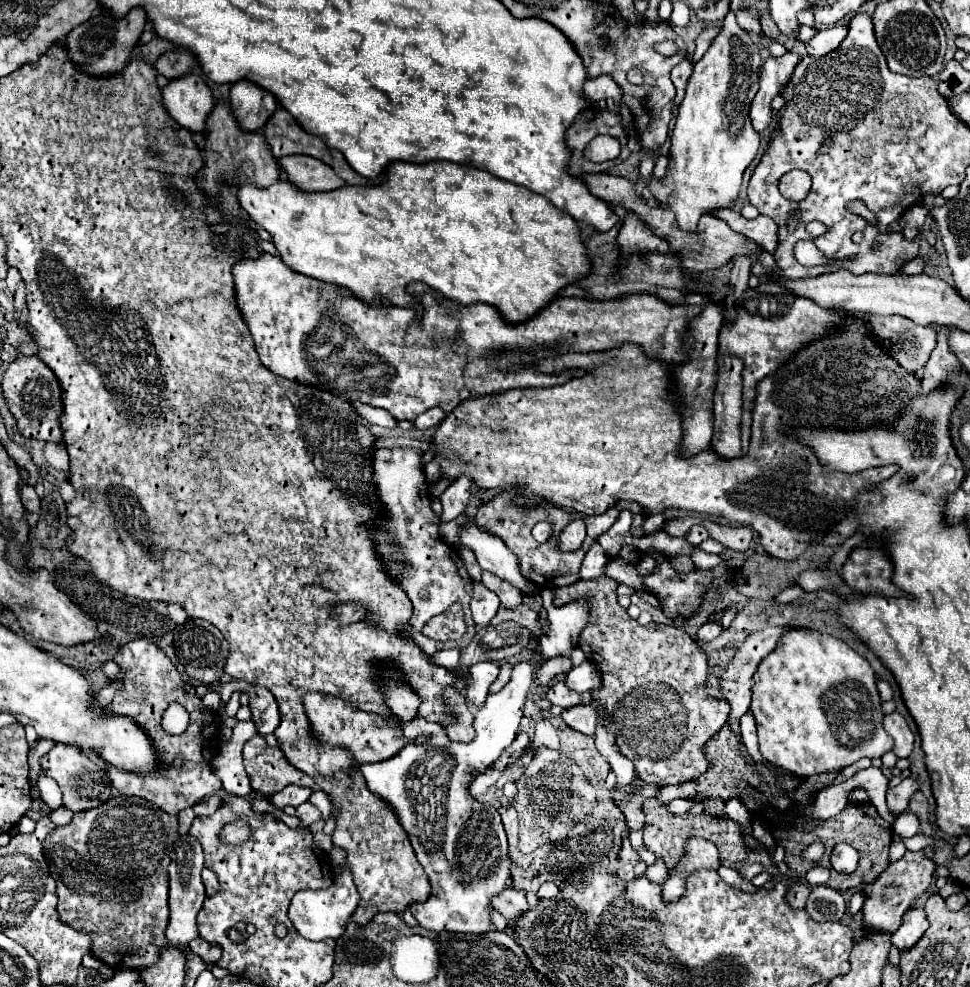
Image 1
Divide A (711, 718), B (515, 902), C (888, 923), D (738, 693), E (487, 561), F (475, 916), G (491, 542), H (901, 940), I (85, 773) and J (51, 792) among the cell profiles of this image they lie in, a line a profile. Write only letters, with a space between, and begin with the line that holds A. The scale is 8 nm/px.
A
B
C
D
E G
F
H
I
J

